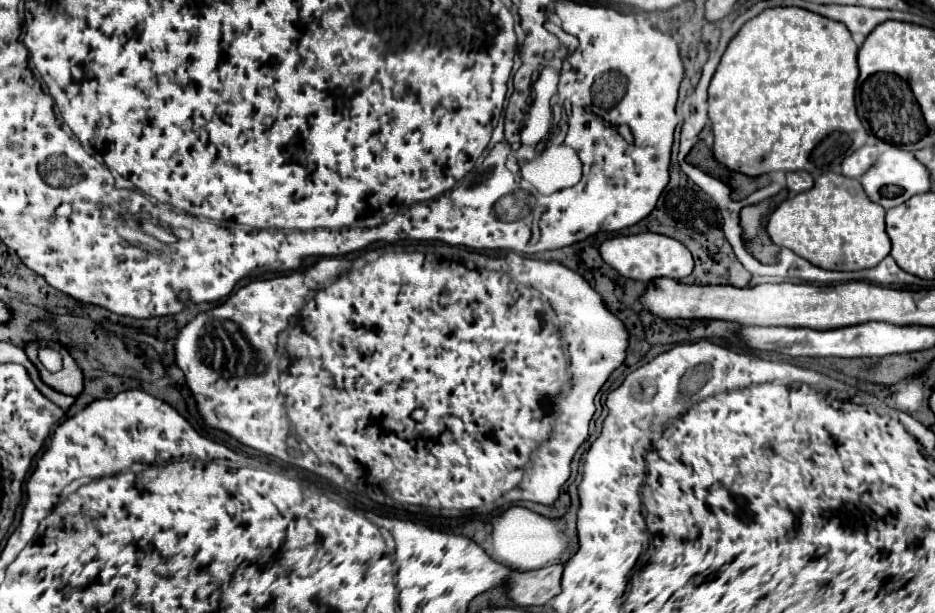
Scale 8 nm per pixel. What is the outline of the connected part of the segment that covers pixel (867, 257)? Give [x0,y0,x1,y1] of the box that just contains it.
[766,172,890,270]

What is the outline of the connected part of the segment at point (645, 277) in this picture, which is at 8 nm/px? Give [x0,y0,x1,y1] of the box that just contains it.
[600,232,694,282]

